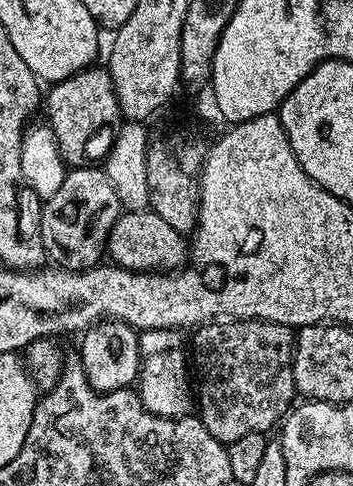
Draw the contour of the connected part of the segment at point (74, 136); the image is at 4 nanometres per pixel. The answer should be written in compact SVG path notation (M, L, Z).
M91 64L85 70L68 76L62 82L55 82L49 87L50 90L44 94L44 110L46 106L46 118L50 131L56 136L56 144L60 148L60 156L67 167L77 168L87 164L98 164L106 158L113 148L117 138L117 132L124 119L122 109L118 107L118 97L112 84L112 76L109 69Z

